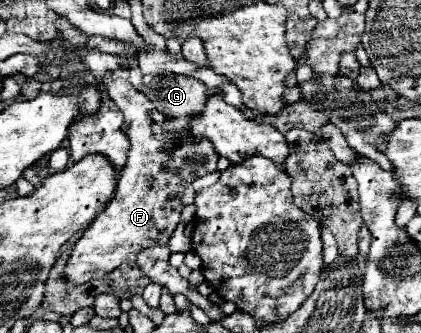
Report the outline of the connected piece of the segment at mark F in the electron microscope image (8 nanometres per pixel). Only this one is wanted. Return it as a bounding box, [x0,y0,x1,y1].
[54,18,218,284]

